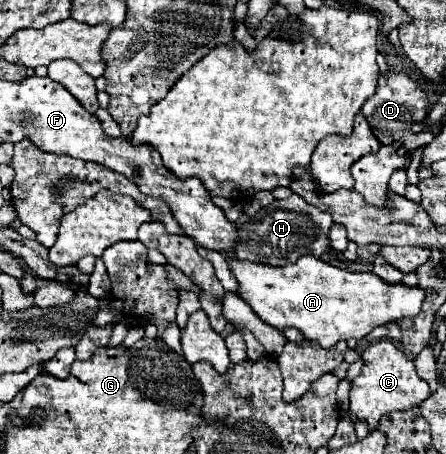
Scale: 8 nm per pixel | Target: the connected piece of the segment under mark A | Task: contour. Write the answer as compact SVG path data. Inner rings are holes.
M303 256L295 264L287 264L285 268L275 268L267 264L255 264L255 262L229 262L231 272L235 274L239 282L239 296L253 308L253 312L267 322L269 326L277 330L285 328L297 328L307 340L319 342L323 348L335 346L339 340L365 338L373 328L383 326L387 322L397 322L401 318L415 318L421 312L421 304L425 300L425 290L419 286L405 286L399 282L397 286L389 286L387 282L381 282L377 274L373 272L347 272L339 270L315 256Z

